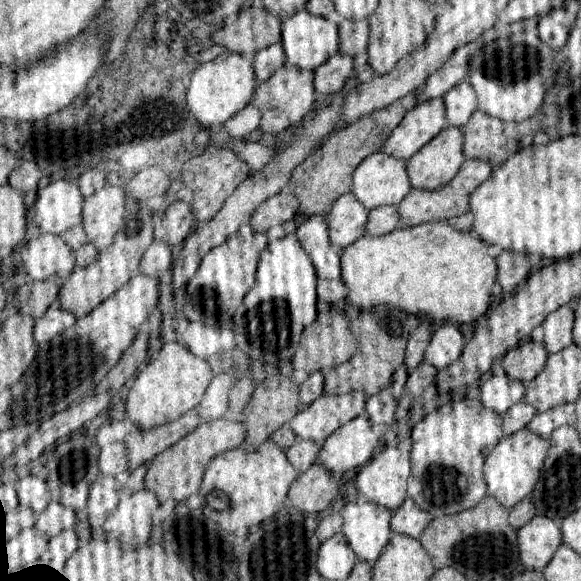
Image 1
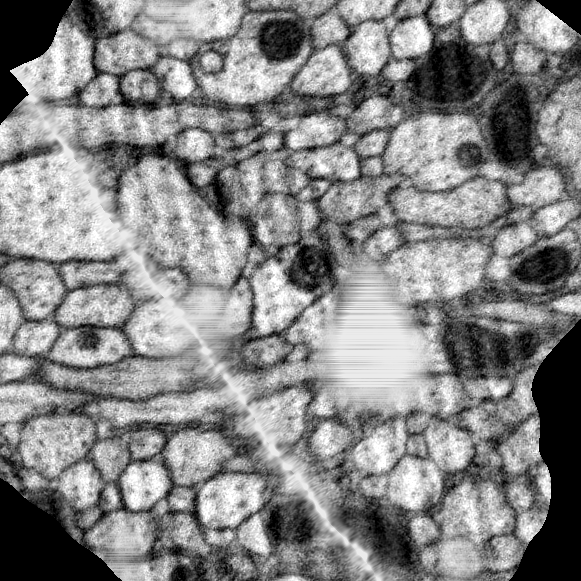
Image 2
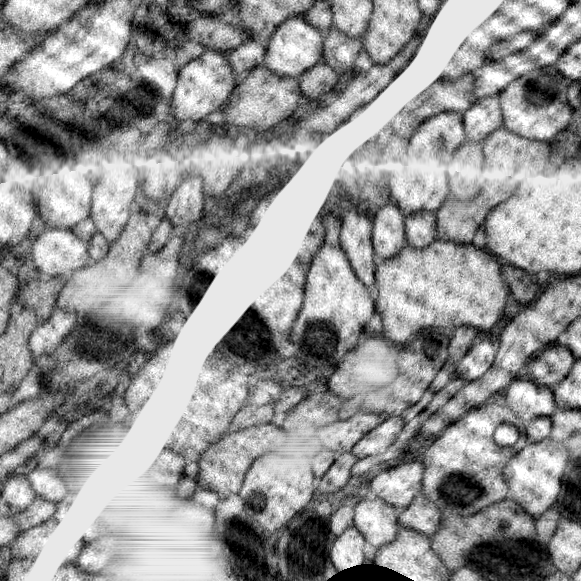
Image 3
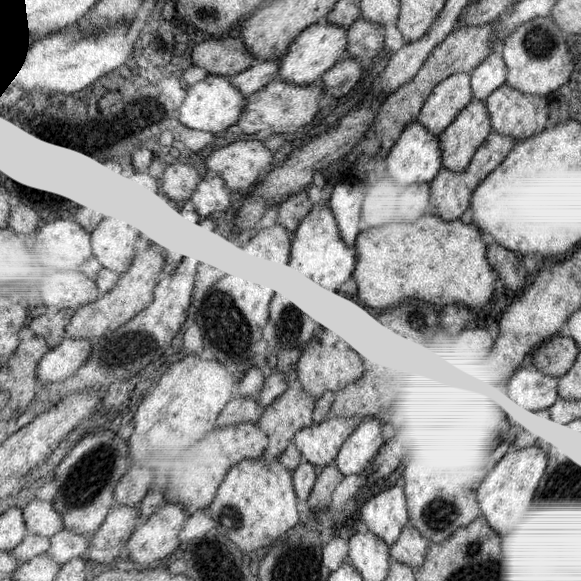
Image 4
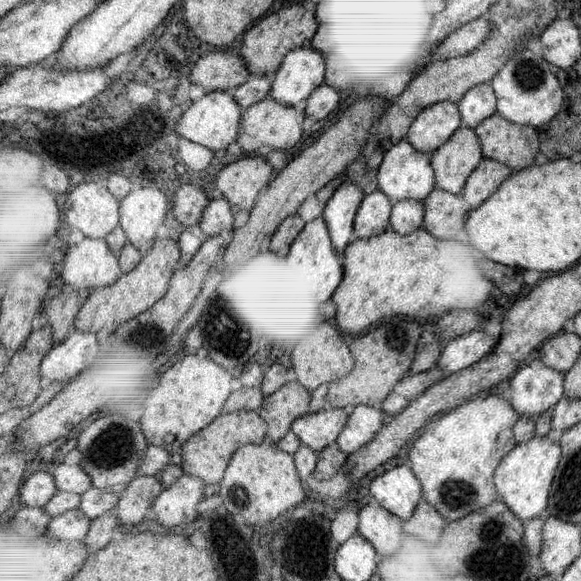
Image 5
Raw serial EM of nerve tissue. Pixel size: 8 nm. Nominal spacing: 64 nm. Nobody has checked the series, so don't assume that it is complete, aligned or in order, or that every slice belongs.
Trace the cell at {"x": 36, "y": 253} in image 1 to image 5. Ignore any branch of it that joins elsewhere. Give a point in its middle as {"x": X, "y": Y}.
{"x": 91, "y": 264}

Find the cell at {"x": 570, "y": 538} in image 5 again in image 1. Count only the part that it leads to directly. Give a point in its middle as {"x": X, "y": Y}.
{"x": 540, "y": 541}

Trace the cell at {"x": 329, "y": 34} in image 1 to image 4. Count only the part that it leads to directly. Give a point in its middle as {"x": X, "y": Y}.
{"x": 320, "y": 48}

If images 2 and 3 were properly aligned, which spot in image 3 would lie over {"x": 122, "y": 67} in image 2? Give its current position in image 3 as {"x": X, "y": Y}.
{"x": 575, "y": 369}

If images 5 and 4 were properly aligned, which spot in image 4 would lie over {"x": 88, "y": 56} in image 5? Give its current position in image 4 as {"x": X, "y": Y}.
{"x": 94, "y": 35}

